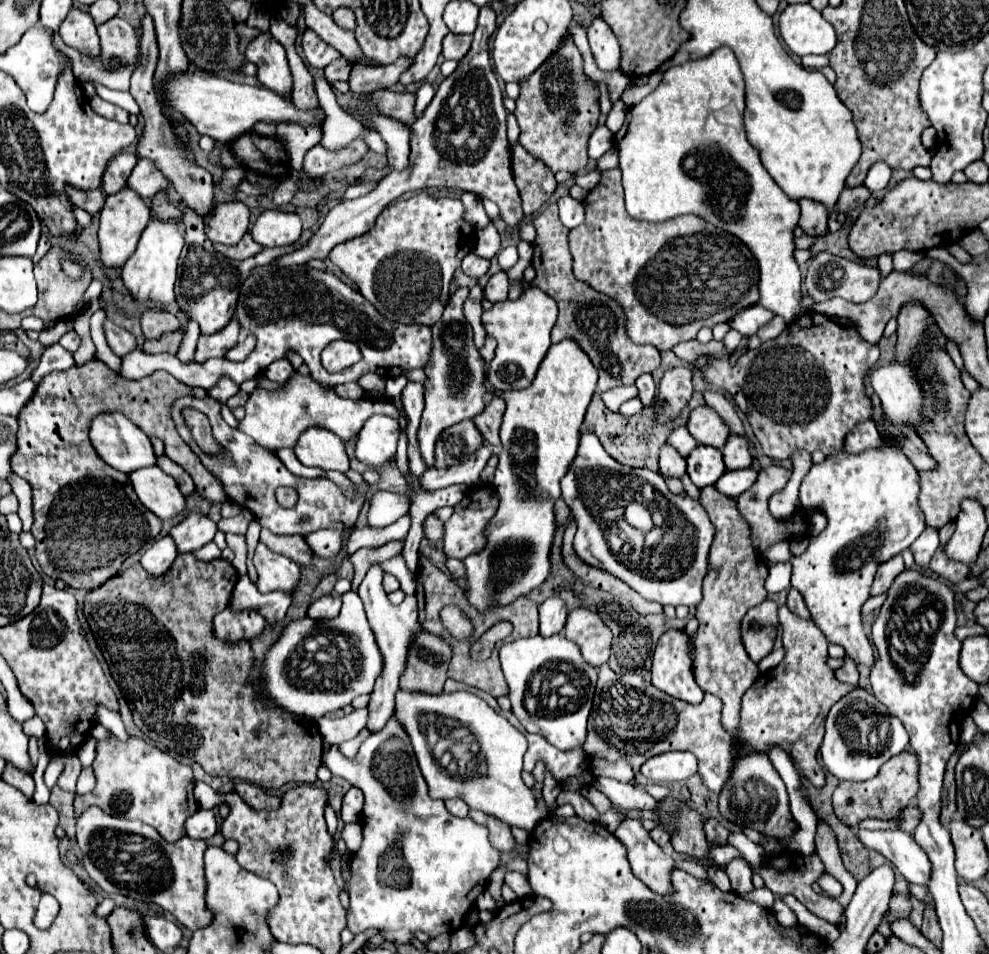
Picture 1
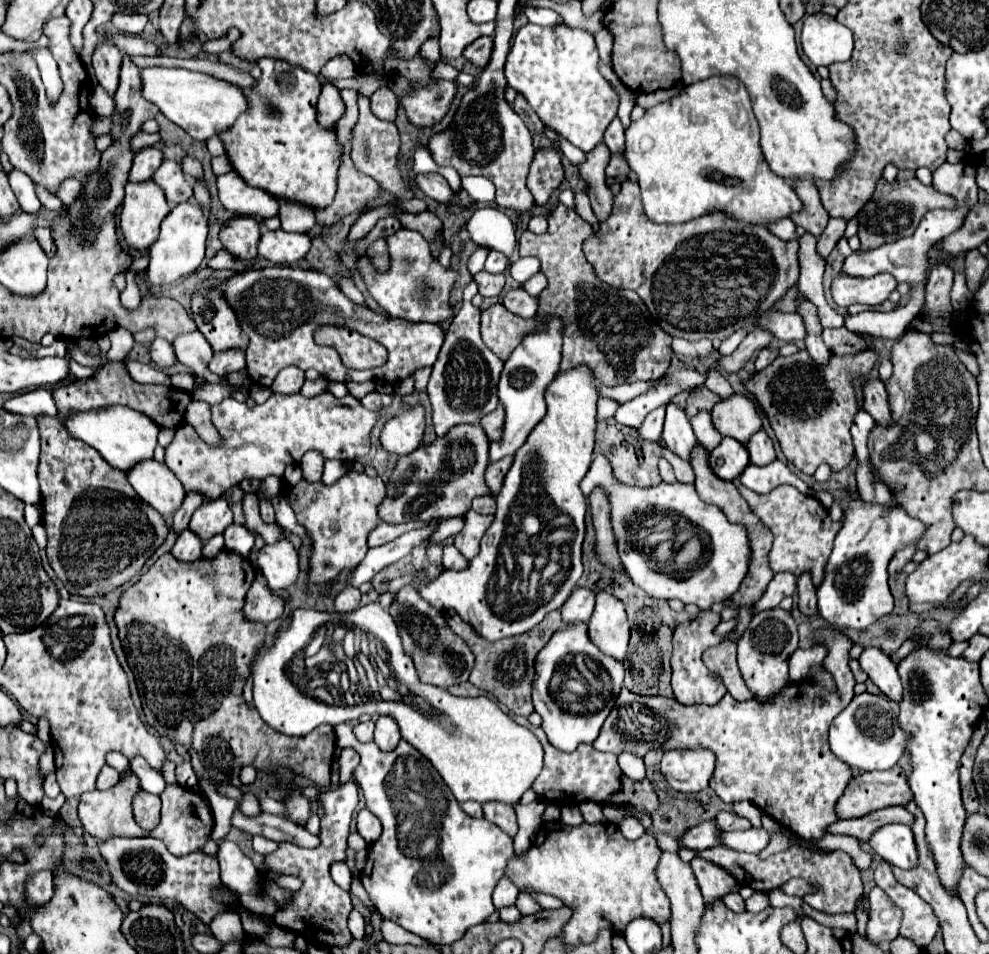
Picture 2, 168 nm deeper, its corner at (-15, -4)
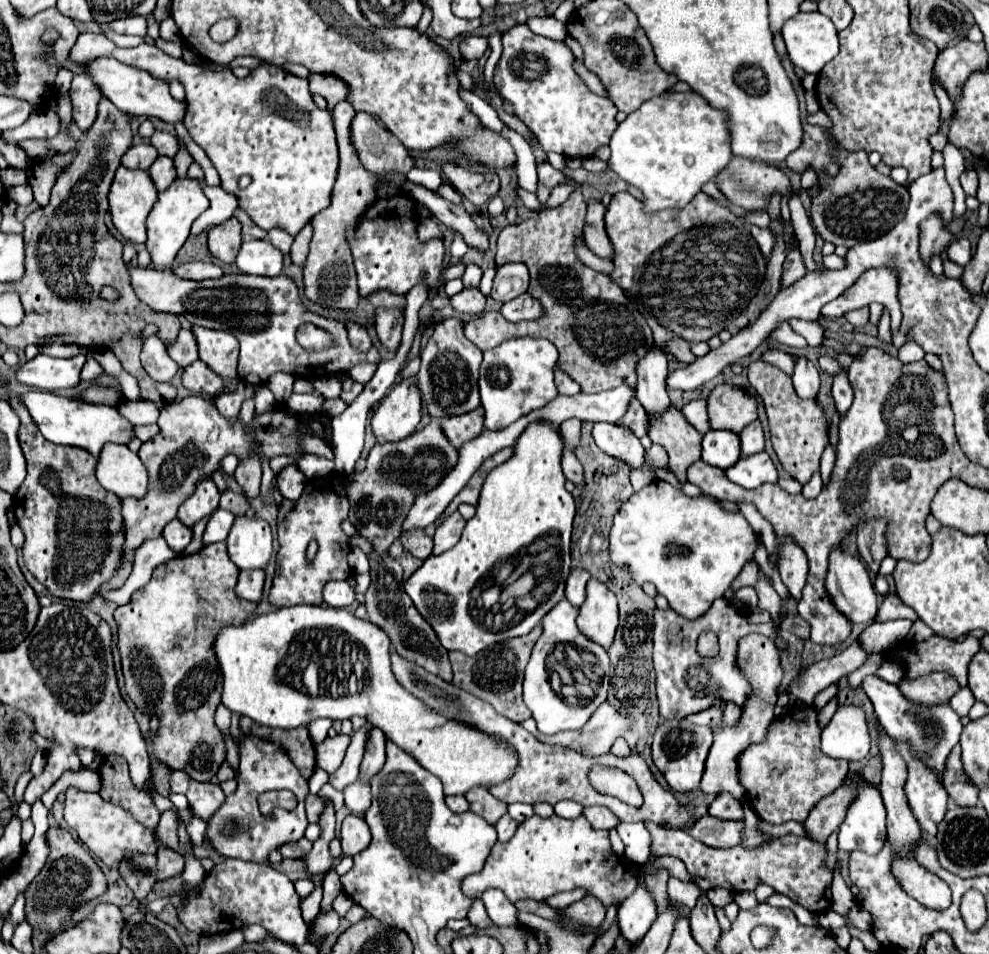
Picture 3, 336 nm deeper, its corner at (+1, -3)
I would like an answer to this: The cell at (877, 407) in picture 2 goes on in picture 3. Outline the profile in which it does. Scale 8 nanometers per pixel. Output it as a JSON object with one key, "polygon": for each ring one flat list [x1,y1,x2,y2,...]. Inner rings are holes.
{"polygon":[[823,355,818,360,819,368,828,373,828,375,838,375,840,371,844,371,842,369,842,365,836,361,836,359,832,359,827,355]]}

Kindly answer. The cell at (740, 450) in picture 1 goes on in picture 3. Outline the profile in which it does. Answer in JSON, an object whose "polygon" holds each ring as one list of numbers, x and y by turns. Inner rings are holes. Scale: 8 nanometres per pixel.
{"polygon":[[752,421,748,427,742,429,740,449,742,449,742,457,760,453,764,449,764,431,762,431,760,421]]}

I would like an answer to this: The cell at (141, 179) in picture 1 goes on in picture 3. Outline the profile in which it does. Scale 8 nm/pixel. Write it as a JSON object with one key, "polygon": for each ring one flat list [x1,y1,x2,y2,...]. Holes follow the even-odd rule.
{"polygon":[[158,157,152,167,148,169,158,193,162,193,166,187,170,187,176,179,176,169,174,169,174,161,170,157]]}

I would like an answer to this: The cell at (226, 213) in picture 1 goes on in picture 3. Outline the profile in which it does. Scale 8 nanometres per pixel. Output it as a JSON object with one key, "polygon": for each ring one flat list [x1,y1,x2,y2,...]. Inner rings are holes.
{"polygon":[[230,217,228,221,212,227,208,231,208,247,210,253,220,259,222,263,234,263,240,245,242,245,242,225,236,217]]}

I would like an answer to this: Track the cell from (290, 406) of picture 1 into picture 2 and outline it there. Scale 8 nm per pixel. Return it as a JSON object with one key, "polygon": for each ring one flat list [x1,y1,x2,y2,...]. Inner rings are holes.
{"polygon":[[322,392,314,398,304,398,302,394,272,394,264,404,256,404,254,408,248,408,244,402,236,402,232,398,224,398,220,404,210,406,212,408,212,424,216,426,218,434,222,436,222,444,212,446,206,444,196,430,190,424,184,424,176,430,174,440,170,446,166,446,164,464,178,476,182,482,186,494,198,492,204,496,204,500,216,500,232,486,240,484,244,478,266,478,270,474,282,476,284,468,288,464,298,464,300,458,308,450,320,452,324,458,338,458,342,462,354,462,368,454,370,450,370,430,378,420,378,412,370,412,362,408,360,402,354,402,352,406,342,406,338,398,334,398,330,392]]}

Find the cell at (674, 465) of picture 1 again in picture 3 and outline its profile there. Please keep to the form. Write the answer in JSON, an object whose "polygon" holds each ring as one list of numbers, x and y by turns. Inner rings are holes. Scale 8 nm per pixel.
{"polygon":[[652,349,638,363,638,393,636,399,642,403,648,415,662,415,670,407,670,399,664,387,668,377,668,361,660,349]]}

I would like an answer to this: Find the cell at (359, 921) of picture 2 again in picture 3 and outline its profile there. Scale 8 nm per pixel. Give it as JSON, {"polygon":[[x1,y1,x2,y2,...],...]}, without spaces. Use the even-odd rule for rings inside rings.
{"polygon":[[340,893,336,899,334,899,334,911,340,915,340,917,344,917,346,913,348,913,348,909,354,905,354,901,346,895,346,893]]}

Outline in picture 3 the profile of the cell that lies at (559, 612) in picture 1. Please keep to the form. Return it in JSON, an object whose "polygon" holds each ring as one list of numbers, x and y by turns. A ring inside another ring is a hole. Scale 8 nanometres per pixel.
{"polygon":[[582,569,570,571,570,575,568,575,568,579,566,579,566,599,568,599,574,607,580,607,580,605,584,603,584,597,586,597,584,587,586,587,588,579,590,579,588,571,582,571]]}

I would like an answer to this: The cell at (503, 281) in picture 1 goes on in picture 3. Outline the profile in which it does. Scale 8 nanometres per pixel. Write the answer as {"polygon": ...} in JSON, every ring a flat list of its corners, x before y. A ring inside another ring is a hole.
{"polygon":[[522,293,520,297,516,299,510,299,508,303,504,303,500,307,500,315,508,321,534,321,534,319,540,319,542,317,542,307,540,303,530,295,530,293]]}

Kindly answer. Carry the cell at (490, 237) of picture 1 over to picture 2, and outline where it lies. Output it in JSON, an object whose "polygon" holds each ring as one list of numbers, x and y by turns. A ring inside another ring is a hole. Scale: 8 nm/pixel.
{"polygon":[[490,250,484,270,486,270,486,272,490,272,490,274,500,274,500,272,504,272,504,270,506,270,506,266,508,266,508,258,506,258,502,252]]}

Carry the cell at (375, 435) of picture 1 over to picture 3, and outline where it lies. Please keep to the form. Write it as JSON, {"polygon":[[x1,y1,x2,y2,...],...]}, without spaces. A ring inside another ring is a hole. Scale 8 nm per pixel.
{"polygon":[[402,379,388,391,372,415,372,431,380,441,402,441,420,421,420,391,414,379]]}

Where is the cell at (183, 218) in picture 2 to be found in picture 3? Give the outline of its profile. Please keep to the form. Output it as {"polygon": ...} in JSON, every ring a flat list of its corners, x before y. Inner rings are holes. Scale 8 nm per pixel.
{"polygon":[[188,177,176,179,162,195,158,195,158,201,148,215,148,239,146,239,146,249,152,257,154,267,170,267,176,253,188,239,194,219,202,211,206,211,208,205,210,203,206,195,202,193,202,183,198,183,196,179,188,179]]}

